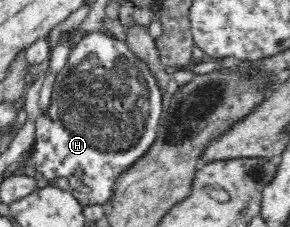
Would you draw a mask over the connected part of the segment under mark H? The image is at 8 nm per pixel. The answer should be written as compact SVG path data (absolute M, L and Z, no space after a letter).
M98 30L86 33L77 37L66 65L62 67L60 73L56 76L50 95L50 105L42 110L35 119L35 142L32 146L32 157L35 162L35 168L42 174L44 180L50 184L58 177L66 177L70 185L70 193L84 207L92 205L104 206L106 201L113 193L114 185L117 183L119 176L128 167L132 167L152 147L158 135L158 124L162 119L162 93L157 79L150 71L148 64L140 59L129 47L124 40L116 38L112 33Z

